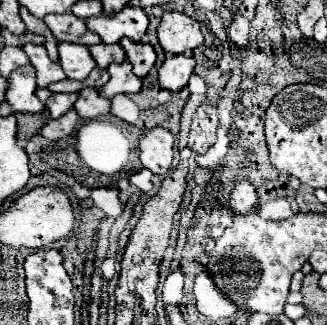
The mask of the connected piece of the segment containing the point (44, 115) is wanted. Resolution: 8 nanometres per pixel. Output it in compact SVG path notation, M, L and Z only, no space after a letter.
M45 109L42 113L18 113L18 133L16 137L20 141L28 141L32 135L36 135L40 131L40 127L50 119L50 113Z

